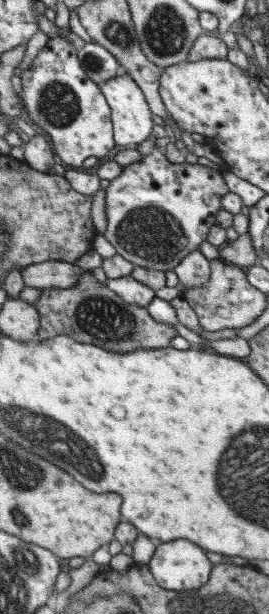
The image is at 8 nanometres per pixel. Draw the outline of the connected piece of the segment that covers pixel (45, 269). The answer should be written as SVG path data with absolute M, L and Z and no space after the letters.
M48 260L20 268L24 287L36 289L76 288L77 278L82 273L90 273L100 286L107 282L106 275L100 267L92 270L82 270L79 266L64 261Z

